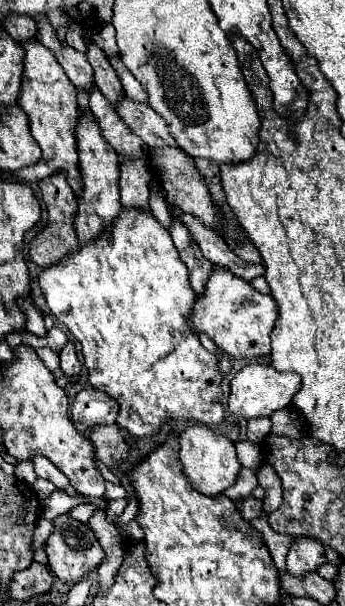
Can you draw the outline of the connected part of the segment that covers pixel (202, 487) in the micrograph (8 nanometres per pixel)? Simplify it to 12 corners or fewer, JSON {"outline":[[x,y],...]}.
{"outline":[[206,426],[178,436],[182,472],[216,496],[240,470],[234,444]]}

